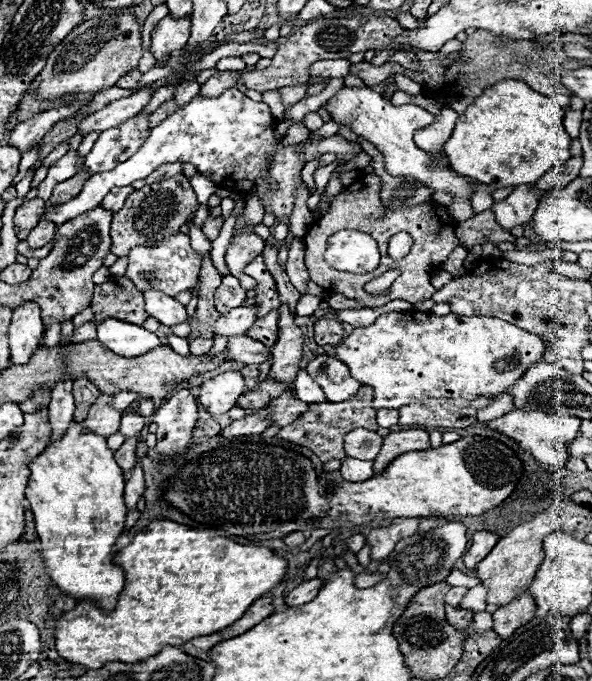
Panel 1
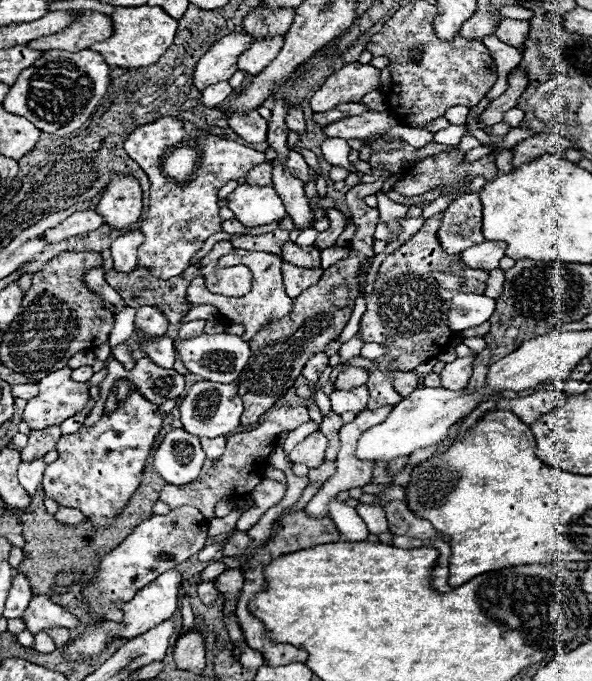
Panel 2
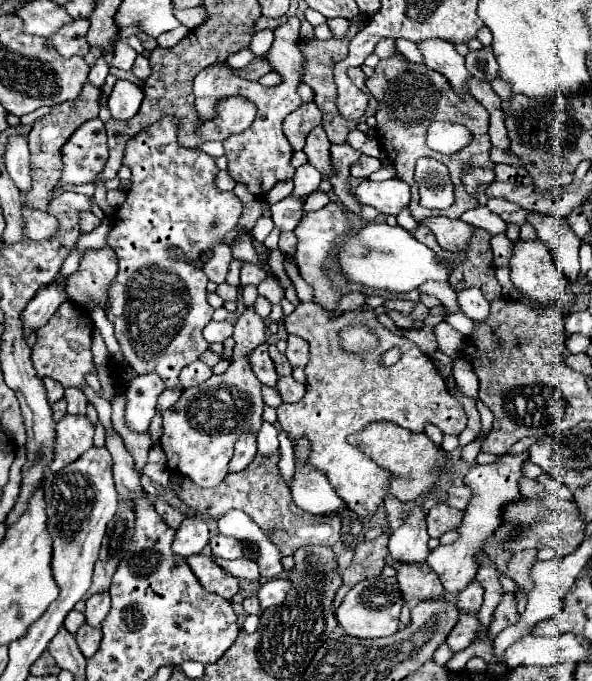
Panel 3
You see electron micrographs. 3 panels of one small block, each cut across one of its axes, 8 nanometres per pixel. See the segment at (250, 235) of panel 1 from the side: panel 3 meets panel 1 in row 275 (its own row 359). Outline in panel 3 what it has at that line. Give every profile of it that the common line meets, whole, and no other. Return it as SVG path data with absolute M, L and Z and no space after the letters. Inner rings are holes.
M246 308L234 326L236 346L232 350L232 364L220 376L212 374L206 382L184 390L180 400L164 412L164 432L160 446L166 452L166 466L170 472L188 476L200 488L218 486L228 474L228 462L236 440L244 432L260 432L262 426L262 384L252 374L246 354L266 340L266 324L254 312Z

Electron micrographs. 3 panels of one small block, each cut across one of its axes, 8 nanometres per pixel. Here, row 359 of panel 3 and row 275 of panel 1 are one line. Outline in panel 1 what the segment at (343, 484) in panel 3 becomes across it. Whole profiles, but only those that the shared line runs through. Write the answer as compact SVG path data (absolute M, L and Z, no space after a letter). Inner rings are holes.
M375 174L365 175L363 178L356 180L354 184L344 187L344 190L330 204L328 212L316 224L312 224L308 234L304 236L306 268L310 272L310 280L316 282L318 286L322 286L324 290L344 294L346 298L354 298L354 300L358 300L366 306L384 306L390 300L406 300L406 302L416 304L420 300L426 300L428 296L432 296L432 292L434 292L434 286L430 284L432 270L436 270L448 258L448 254L458 246L458 238L454 234L456 222L452 220L446 206L438 206L434 202L424 202L424 204L412 206L412 208L384 208L382 202L380 202L380 190L380 178ZM338 230L360 230L360 232L372 234L372 238L380 246L380 254L382 254L380 266L374 272L364 274L364 276L344 274L344 272L338 272L338 270L330 268L324 262L324 250L326 250L326 242L328 242L330 234L334 234ZM396 232L408 232L414 238L414 246L412 246L410 254L404 256L402 260L394 260L386 254L388 240ZM390 268L398 268L402 272L394 280L394 284L382 294L376 294L376 296L366 294L364 284L370 282L372 278L382 276Z

